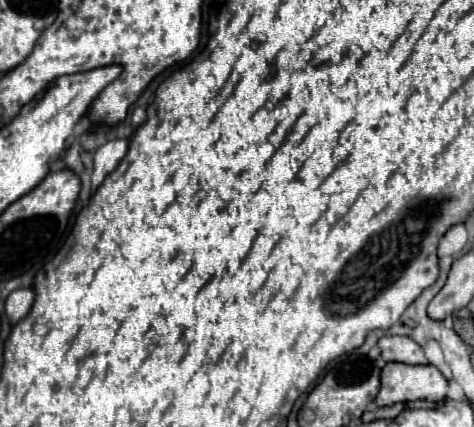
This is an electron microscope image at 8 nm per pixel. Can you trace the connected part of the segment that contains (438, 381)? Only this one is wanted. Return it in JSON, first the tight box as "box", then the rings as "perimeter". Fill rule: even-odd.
{"box":[376,362,448,406],"perimeter":[[[388,362],[380,374],[382,388],[376,396],[378,406],[392,406],[396,402],[412,400],[442,400],[448,396],[448,380],[432,366],[412,366],[400,362]]]}

